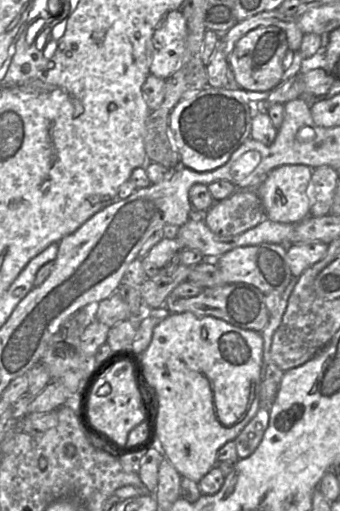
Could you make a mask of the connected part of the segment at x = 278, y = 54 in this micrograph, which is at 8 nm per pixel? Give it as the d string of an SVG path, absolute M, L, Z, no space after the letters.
M263 26L241 37L227 56L227 60L235 82L241 89L255 92L272 91L280 85L286 68L283 60L287 51L288 43L285 32L276 26Z

